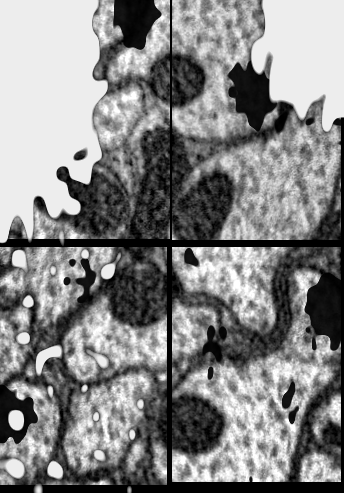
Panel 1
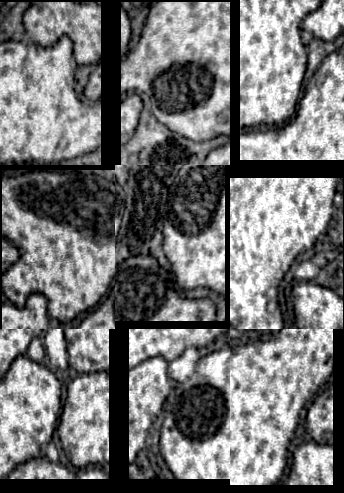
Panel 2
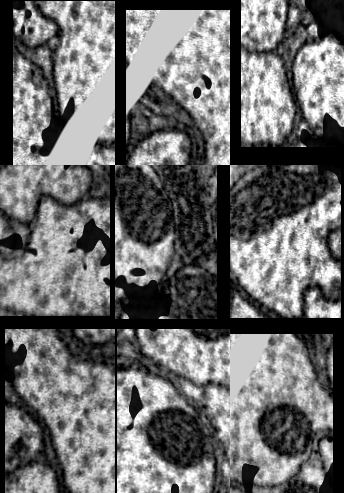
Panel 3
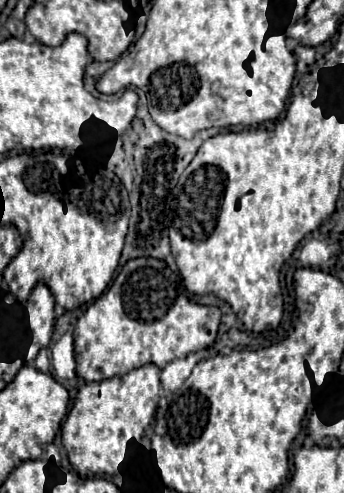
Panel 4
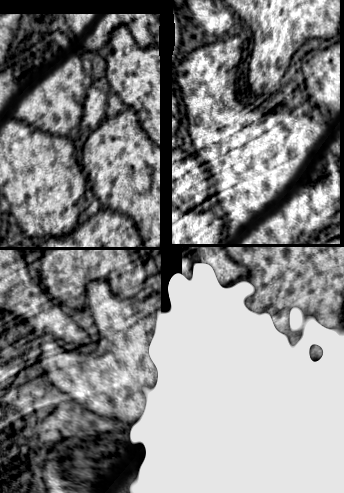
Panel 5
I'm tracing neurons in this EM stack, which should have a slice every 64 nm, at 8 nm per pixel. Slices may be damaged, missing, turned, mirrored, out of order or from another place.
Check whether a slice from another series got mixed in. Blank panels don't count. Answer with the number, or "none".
none

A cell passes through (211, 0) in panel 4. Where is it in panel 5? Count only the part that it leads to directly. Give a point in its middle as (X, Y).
(329, 284)

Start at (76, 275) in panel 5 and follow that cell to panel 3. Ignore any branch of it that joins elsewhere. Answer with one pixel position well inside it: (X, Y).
(20, 184)

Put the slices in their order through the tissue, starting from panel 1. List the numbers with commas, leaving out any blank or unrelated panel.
1, 3, 2, 4, 5

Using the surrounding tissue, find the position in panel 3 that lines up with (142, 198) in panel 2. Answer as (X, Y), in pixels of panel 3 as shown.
(197, 207)

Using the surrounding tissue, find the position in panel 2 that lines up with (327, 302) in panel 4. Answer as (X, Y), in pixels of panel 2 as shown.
(325, 315)

